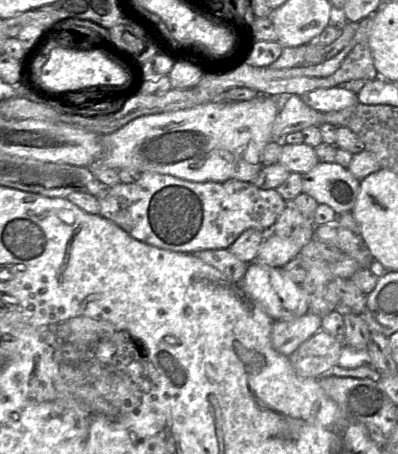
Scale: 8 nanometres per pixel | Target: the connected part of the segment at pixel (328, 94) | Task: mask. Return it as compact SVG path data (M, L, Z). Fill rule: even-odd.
M342 87L319 88L303 94L301 99L321 113L343 110L358 103L357 94Z

